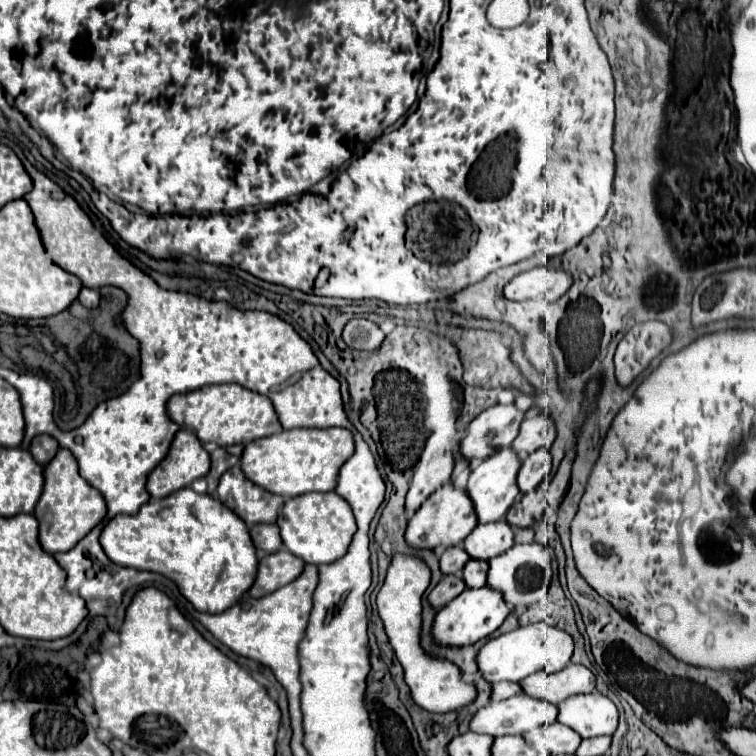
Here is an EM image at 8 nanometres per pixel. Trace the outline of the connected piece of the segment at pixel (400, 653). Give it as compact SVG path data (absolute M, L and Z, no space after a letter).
M396 553L390 561L390 567L388 567L384 585L378 591L376 603L378 603L378 613L384 621L386 633L390 637L390 645L394 647L394 653L404 667L404 679L410 687L412 699L426 711L448 713L470 705L478 697L478 691L472 683L462 681L462 671L458 665L454 665L448 659L426 653L420 645L422 595L428 589L428 585L430 585L428 565L420 557Z

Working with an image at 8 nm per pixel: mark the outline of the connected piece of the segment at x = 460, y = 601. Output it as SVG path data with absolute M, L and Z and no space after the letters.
M488 585L480 589L464 589L458 597L454 597L448 605L444 605L438 611L434 619L434 637L442 645L470 645L496 631L502 625L502 621L508 617L508 613L510 611L500 591Z

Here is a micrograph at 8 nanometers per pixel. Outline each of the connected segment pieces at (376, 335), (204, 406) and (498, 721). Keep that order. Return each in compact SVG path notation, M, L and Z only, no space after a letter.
M350 319L344 327L342 337L346 345L350 345L352 349L366 349L366 351L378 349L384 341L382 329L368 319Z
M208 385L198 391L174 395L168 401L168 415L180 427L190 427L198 435L202 443L214 441L220 447L248 443L260 437L274 435L282 431L278 415L274 411L272 401L266 395L248 391L240 385Z
M526 693L510 697L506 701L490 701L478 709L470 721L470 729L478 733L498 735L522 735L540 725L556 723L558 707Z

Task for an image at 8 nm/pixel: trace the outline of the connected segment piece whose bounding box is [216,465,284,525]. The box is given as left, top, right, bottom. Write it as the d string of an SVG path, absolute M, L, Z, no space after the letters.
M234 465L220 477L216 493L218 499L248 525L276 523L280 507L284 505L284 497L274 495L262 489L260 485L252 483L242 473L240 465Z

